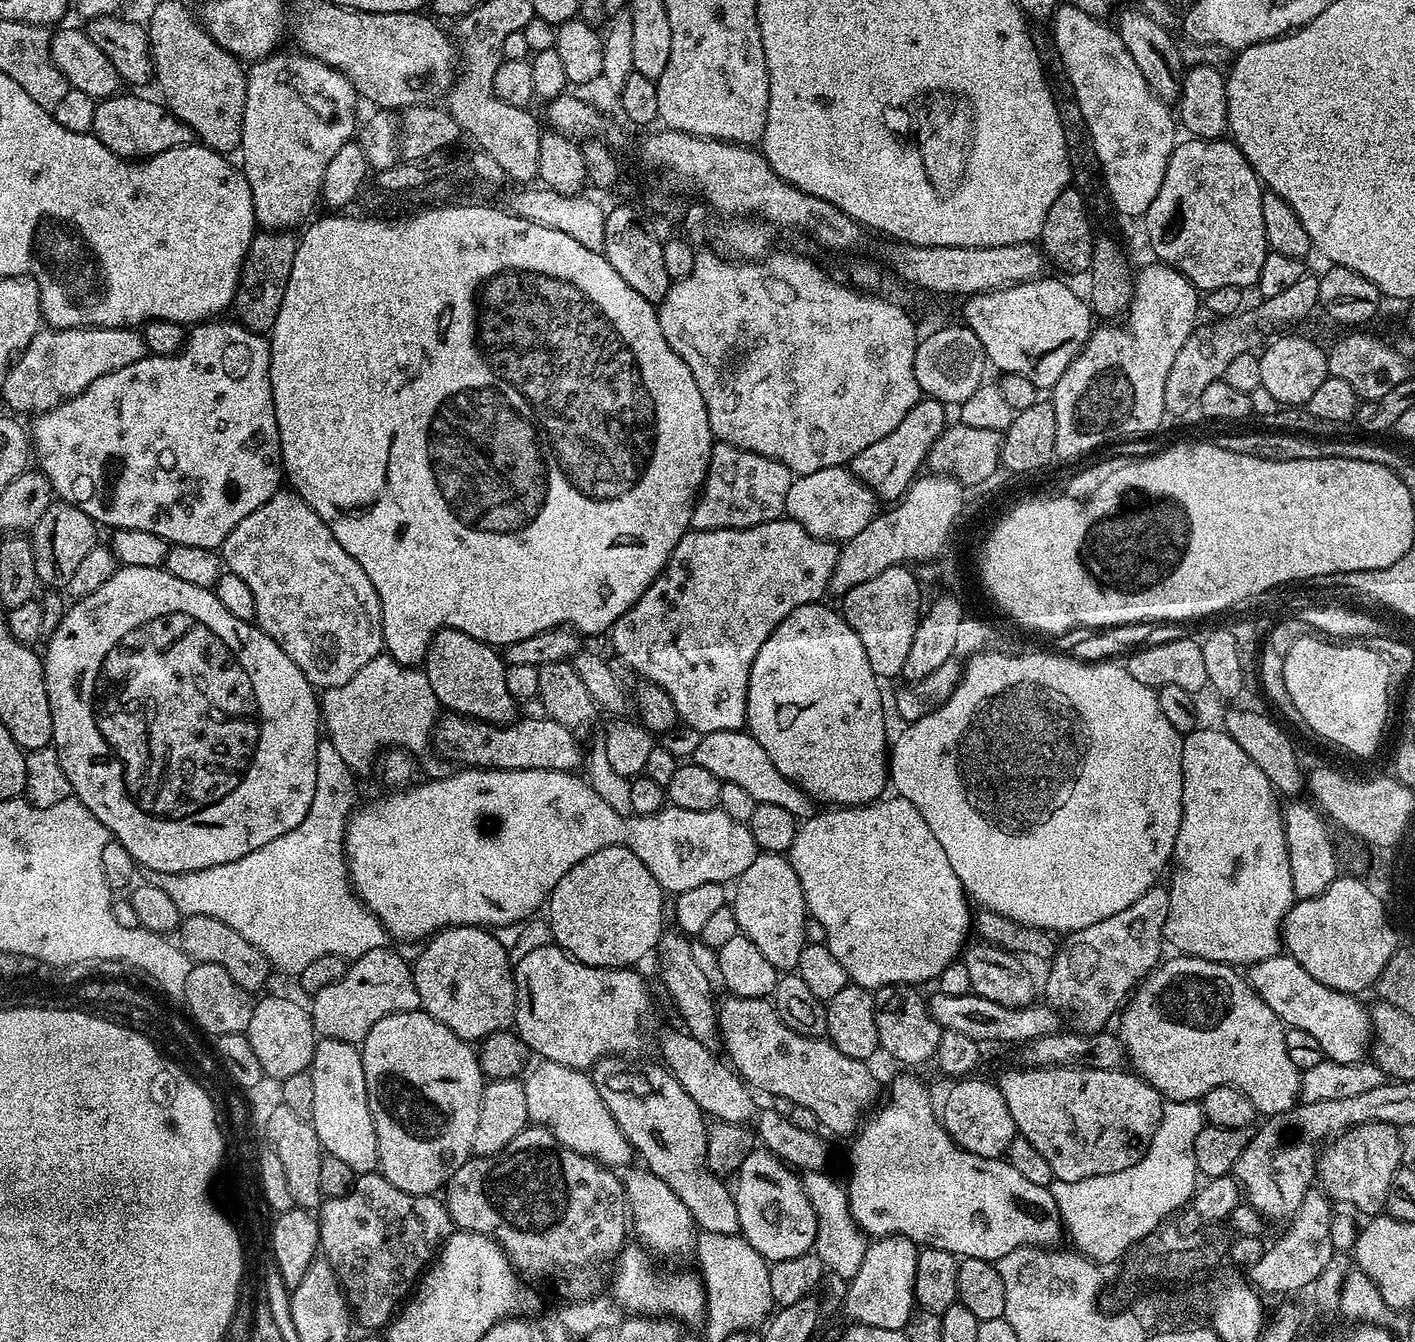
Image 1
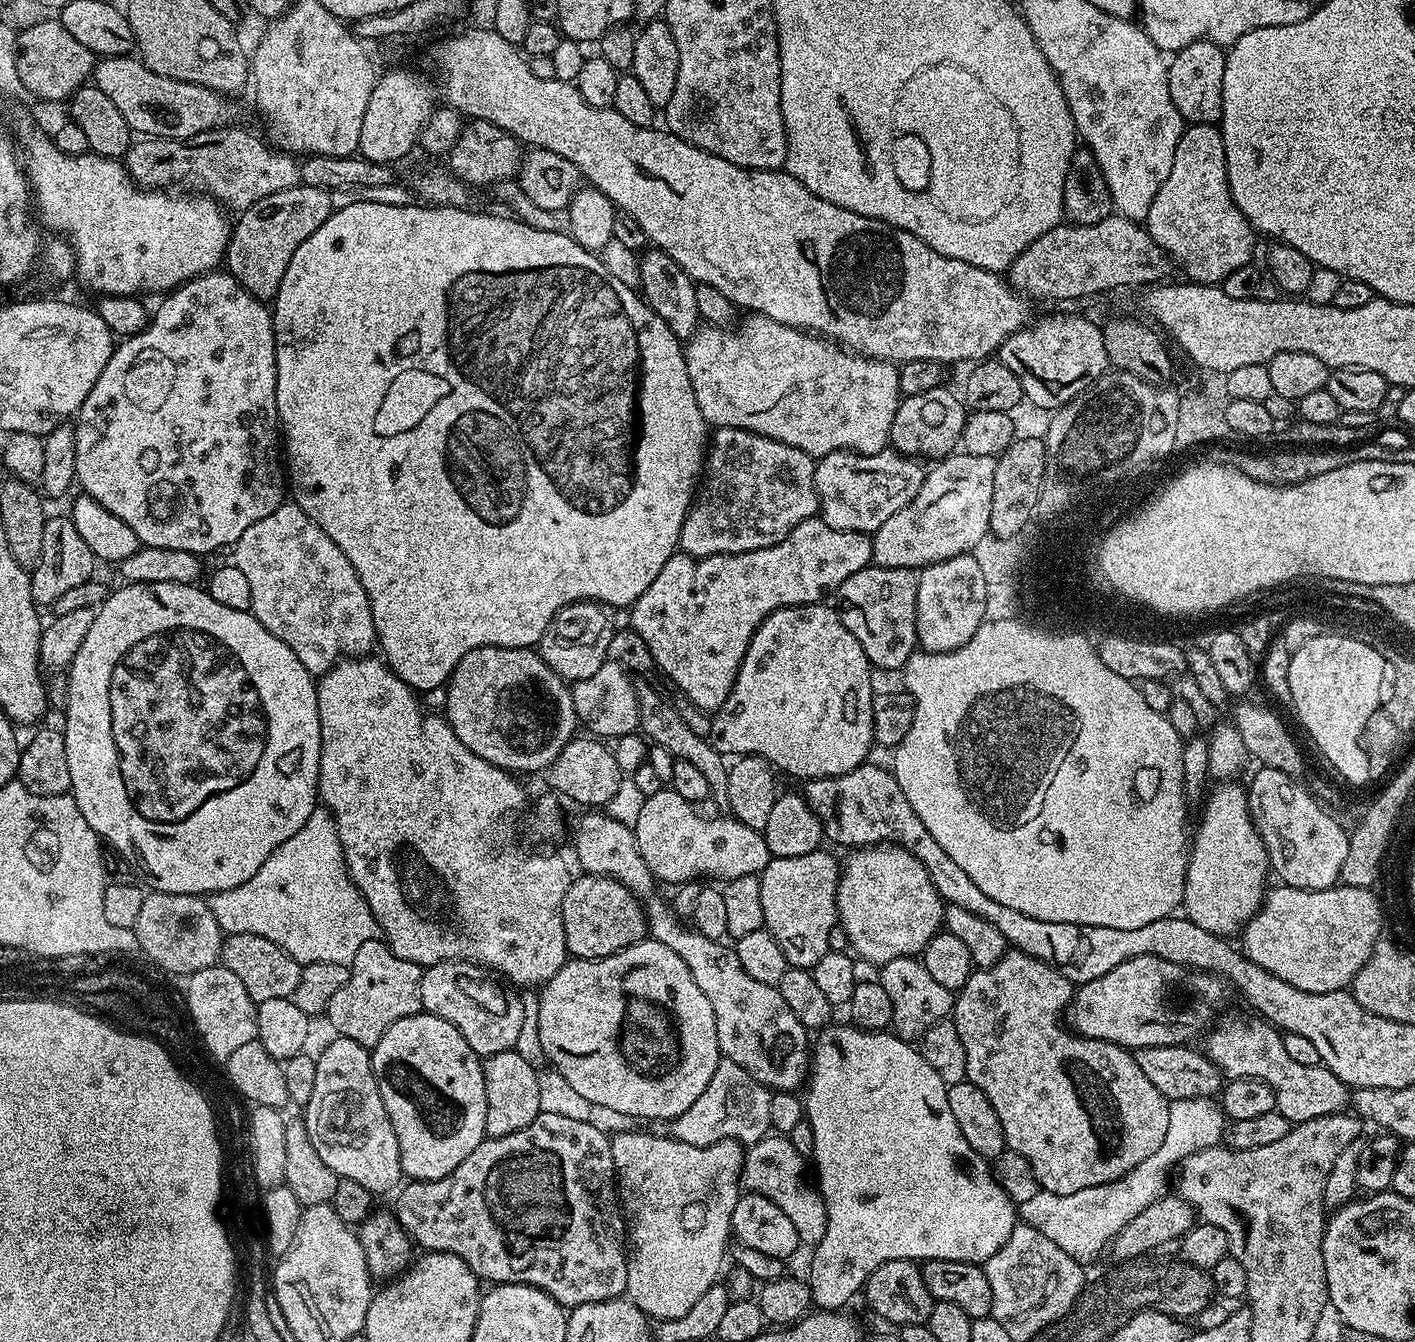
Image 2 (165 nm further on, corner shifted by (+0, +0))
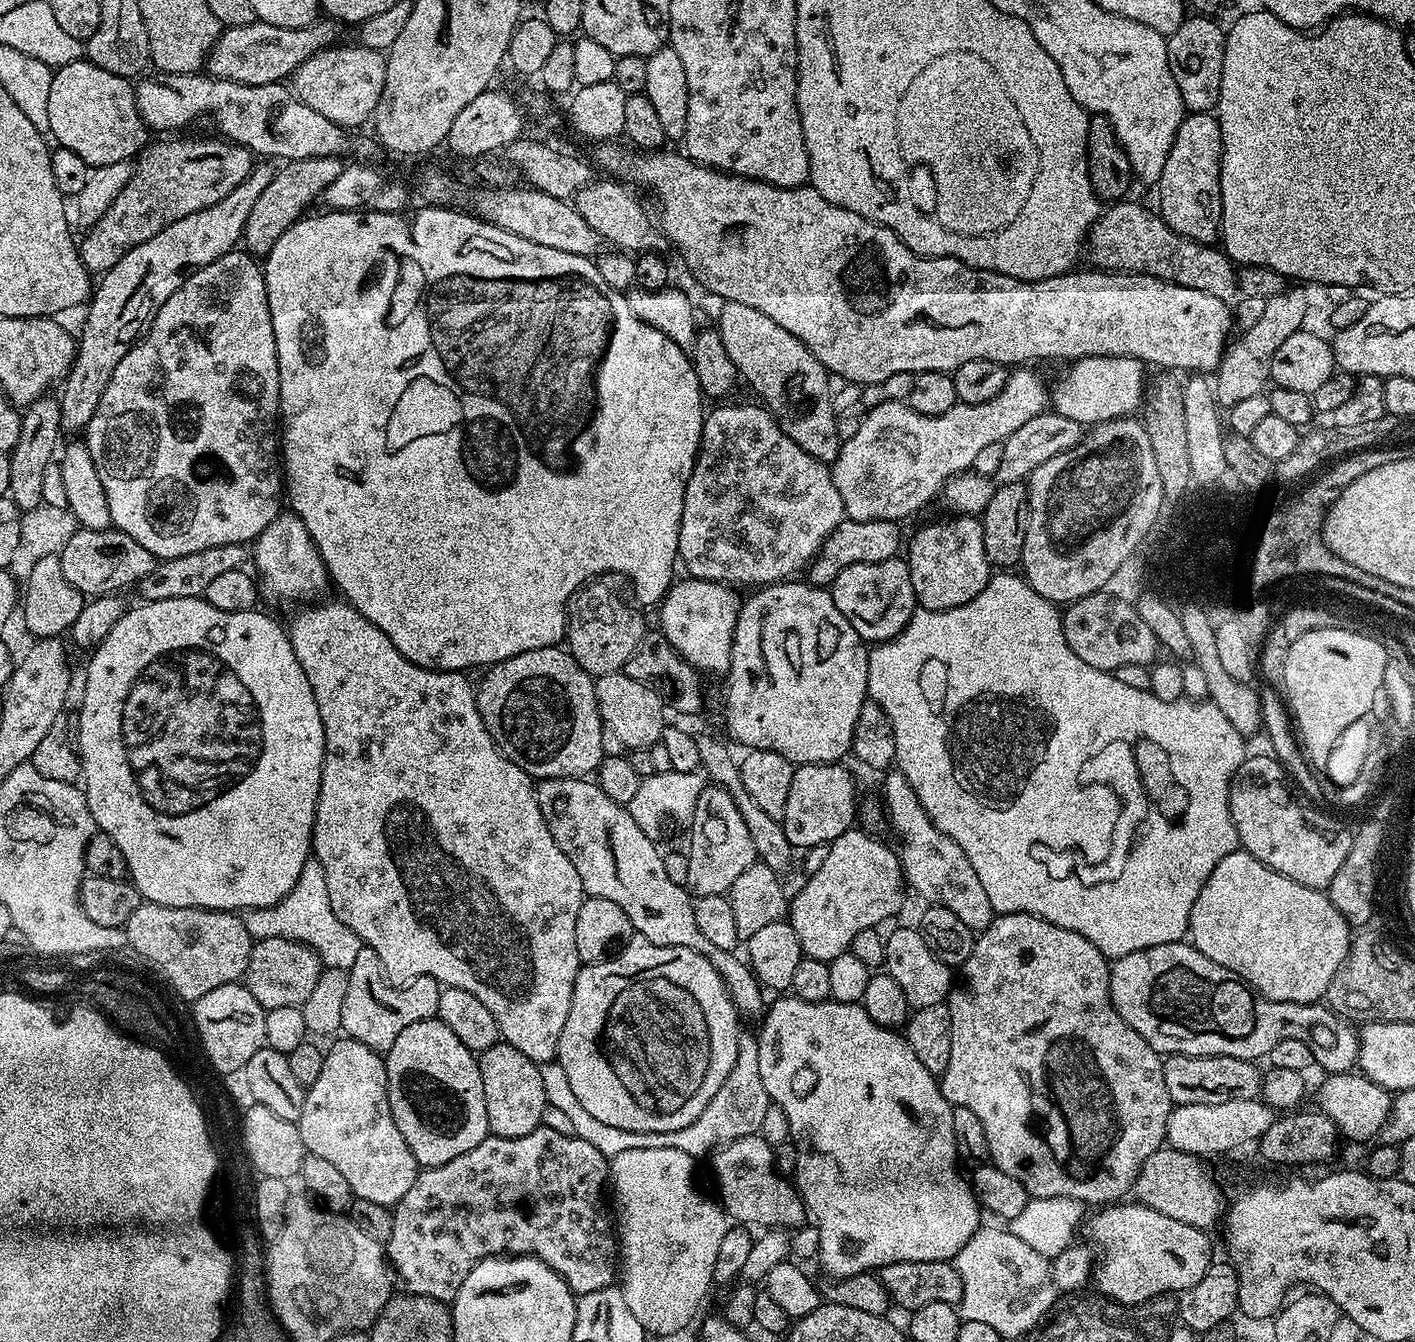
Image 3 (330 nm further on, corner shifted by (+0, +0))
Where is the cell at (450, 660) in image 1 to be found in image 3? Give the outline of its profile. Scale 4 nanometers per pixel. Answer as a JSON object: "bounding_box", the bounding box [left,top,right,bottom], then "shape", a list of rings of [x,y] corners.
{"bounding_box":[476,646,606,781],"shape":[[[560,646],[539,648],[538,650],[526,650],[514,658],[506,658],[502,662],[491,665],[485,672],[488,673],[481,678],[480,684],[478,680],[478,687],[476,688],[478,714],[482,714],[482,722],[486,726],[486,730],[490,730],[490,738],[494,738],[494,742],[500,748],[500,753],[506,758],[510,758],[510,762],[514,762],[514,766],[526,770],[526,774],[535,778],[537,781],[566,778],[567,776],[573,778],[588,778],[599,769],[606,755],[606,749],[604,749],[604,727],[597,706],[596,685],[593,677],[589,676],[586,670],[582,670],[582,666],[578,666],[578,662],[568,651]]]}

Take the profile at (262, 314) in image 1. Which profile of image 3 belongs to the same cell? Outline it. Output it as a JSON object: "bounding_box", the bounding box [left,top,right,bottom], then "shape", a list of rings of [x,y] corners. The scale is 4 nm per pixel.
{"bounding_box":[242,156,345,258],"shape":[[[339,156],[287,161],[277,171],[270,186],[266,186],[266,190],[262,190],[258,202],[254,202],[254,210],[250,210],[250,218],[246,218],[242,237],[243,247],[257,258],[267,257],[274,242],[278,242],[278,238],[282,238],[282,234],[286,234],[290,225],[296,223],[311,209],[308,207],[315,200],[319,201],[323,197],[330,182],[334,182],[338,178],[338,174],[342,174],[345,166],[345,161]]]}

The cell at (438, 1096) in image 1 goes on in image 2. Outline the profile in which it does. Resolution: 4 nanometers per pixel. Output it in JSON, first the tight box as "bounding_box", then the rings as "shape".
{"bounding_box":[370,1010,486,1181],"shape":[[[423,1010],[394,1022],[370,1049],[370,1055],[386,1114],[394,1126],[394,1138],[398,1138],[401,1173],[409,1181],[446,1178],[486,1138],[486,1086],[481,1057],[470,1050],[466,1038],[450,1022]]]}

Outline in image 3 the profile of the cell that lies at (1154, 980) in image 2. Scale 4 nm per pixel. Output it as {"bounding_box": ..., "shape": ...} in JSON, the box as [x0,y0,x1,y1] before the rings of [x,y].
{"bounding_box":[1108,942,1360,1074],"shape":[[[1188,942],[1150,946],[1137,952],[1119,957],[1110,968],[1108,997],[1114,1010],[1155,1052],[1177,1056],[1229,1056],[1243,1060],[1259,1061],[1286,1038],[1298,1038],[1306,1042],[1314,1054],[1316,1064],[1324,1067],[1328,1074],[1350,1072],[1357,1067],[1360,1054],[1360,1037],[1357,1029],[1349,1021],[1339,1017],[1323,1003],[1299,1004],[1269,1000],[1261,996],[1252,985],[1246,983],[1238,974],[1210,962],[1206,954]]]}

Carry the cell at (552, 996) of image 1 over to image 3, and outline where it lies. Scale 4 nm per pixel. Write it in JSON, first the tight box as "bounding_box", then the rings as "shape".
{"bounding_box":[556,935,741,1131],"shape":[[[633,935],[632,939],[620,949],[598,964],[586,964],[581,967],[574,982],[574,994],[570,998],[570,1014],[566,1014],[566,1026],[562,1026],[562,1038],[558,1042],[556,1055],[559,1064],[566,1070],[574,1095],[587,1113],[594,1114],[601,1122],[628,1131],[674,1131],[690,1126],[720,1087],[726,1082],[727,1075],[734,1068],[735,1059],[739,1054],[741,1021],[727,996],[723,980],[711,962],[700,952],[690,950],[686,946],[658,946],[645,936]]]}

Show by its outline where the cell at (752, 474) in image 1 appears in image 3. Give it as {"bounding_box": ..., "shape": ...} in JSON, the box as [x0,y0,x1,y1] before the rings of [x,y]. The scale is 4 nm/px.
{"bounding_box":[678,404,846,586],"shape":[[[724,404],[707,413],[704,417],[702,434],[700,435],[700,451],[696,454],[696,465],[692,477],[684,491],[682,502],[682,518],[678,534],[678,560],[689,577],[697,580],[713,580],[719,584],[741,586],[740,584],[756,584],[752,586],[767,586],[777,582],[787,581],[795,572],[803,573],[808,565],[816,559],[820,548],[830,538],[830,534],[846,519],[842,506],[842,494],[838,494],[838,486],[834,486],[834,478],[829,465],[823,464],[818,458],[806,454],[798,442],[794,442],[776,424],[776,417],[767,408],[756,404]]]}

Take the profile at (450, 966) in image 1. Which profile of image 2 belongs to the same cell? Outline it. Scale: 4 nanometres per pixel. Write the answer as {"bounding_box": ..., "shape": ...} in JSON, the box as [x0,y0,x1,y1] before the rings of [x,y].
{"bounding_box":[420,960,526,1058],"shape":[[[470,960],[430,964],[420,973],[421,1009],[450,1022],[450,1026],[454,1026],[458,1034],[466,1038],[470,1050],[474,1050],[481,1058],[513,1051],[526,1011],[526,1004],[514,993],[504,993],[505,985],[499,979],[496,981],[491,978],[496,979],[481,965],[473,964]]]}

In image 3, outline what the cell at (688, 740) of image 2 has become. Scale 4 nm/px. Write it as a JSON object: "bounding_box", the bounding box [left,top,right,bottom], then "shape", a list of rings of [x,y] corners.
{"bounding_box":[696,736,794,874],"shape":[[[696,736],[698,744],[698,758],[700,759],[703,771],[711,783],[726,789],[734,798],[734,806],[738,806],[738,814],[742,814],[742,822],[746,822],[746,830],[750,830],[750,842],[754,842],[754,850],[759,863],[770,866],[777,874],[784,874],[788,868],[788,863],[792,860],[794,849],[790,842],[786,842],[786,834],[782,830],[780,821],[770,818],[770,814],[755,804],[754,798],[746,794],[746,786],[742,786],[742,774],[737,757],[732,757],[732,752],[720,740],[715,740],[712,736]]]}

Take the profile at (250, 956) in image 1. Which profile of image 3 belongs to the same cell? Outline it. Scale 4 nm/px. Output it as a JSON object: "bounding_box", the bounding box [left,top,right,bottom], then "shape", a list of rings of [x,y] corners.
{"bounding_box":[242,936,322,1010],"shape":[[[279,936],[253,943],[248,969],[244,971],[242,980],[250,994],[254,994],[254,998],[258,998],[266,1010],[278,1006],[299,1008],[306,1002],[306,998],[310,998],[321,971],[322,961],[315,948]]]}

